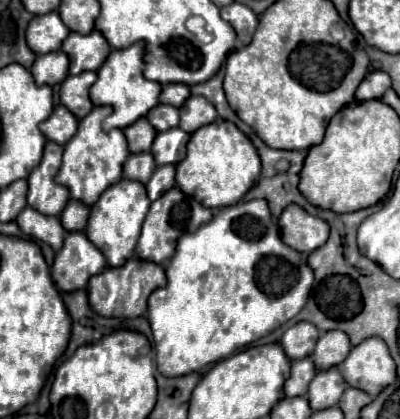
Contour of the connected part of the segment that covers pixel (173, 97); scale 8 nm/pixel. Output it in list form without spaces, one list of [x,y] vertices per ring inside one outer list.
[[[171,83],[171,85],[165,85],[165,87],[163,87],[161,103],[167,103],[167,105],[173,105],[173,107],[179,107],[179,105],[183,105],[183,101],[187,101],[189,95],[191,95],[191,91],[189,91],[187,85]]]

